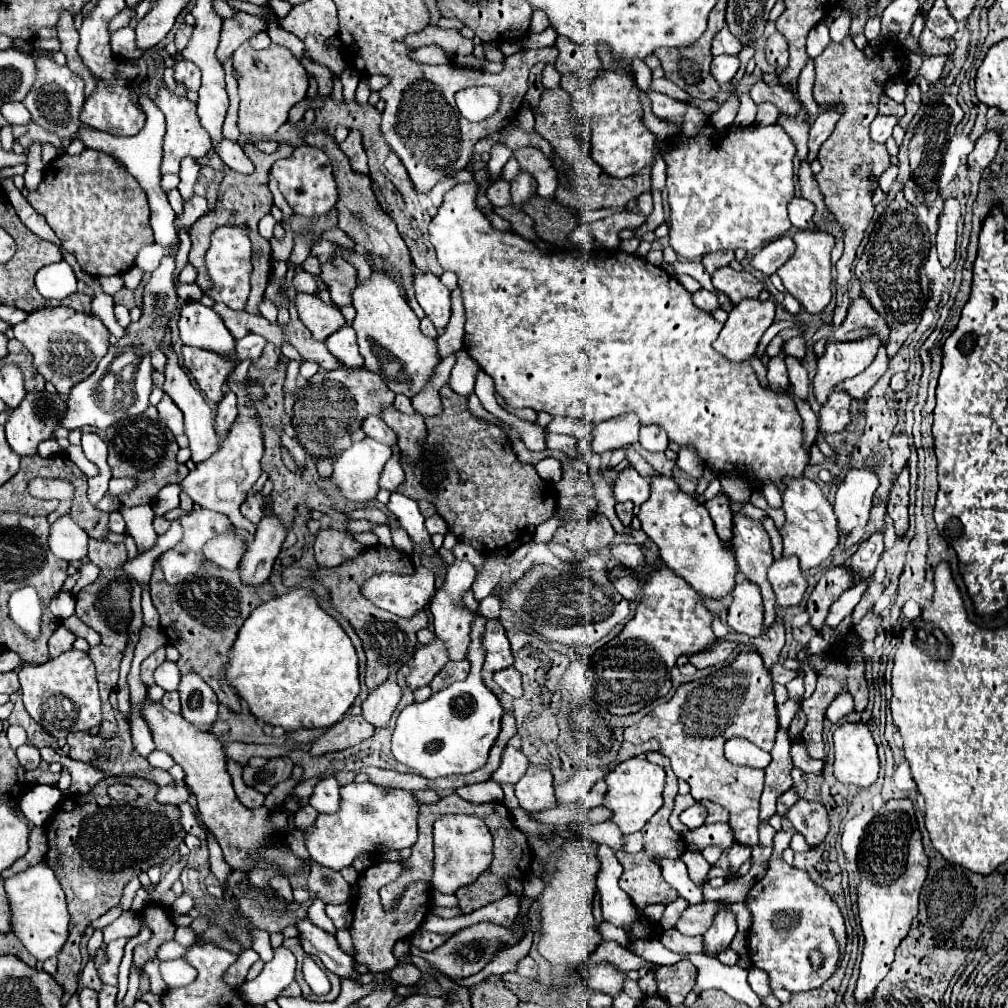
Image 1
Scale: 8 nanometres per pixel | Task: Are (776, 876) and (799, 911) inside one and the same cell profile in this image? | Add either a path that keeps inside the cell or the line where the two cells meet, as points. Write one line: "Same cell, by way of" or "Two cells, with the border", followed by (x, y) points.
Same cell, by way of (784, 891)

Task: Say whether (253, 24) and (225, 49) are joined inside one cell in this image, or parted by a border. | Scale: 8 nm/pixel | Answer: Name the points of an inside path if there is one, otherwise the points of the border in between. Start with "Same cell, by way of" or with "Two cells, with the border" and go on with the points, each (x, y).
Same cell, by way of (239, 35)

